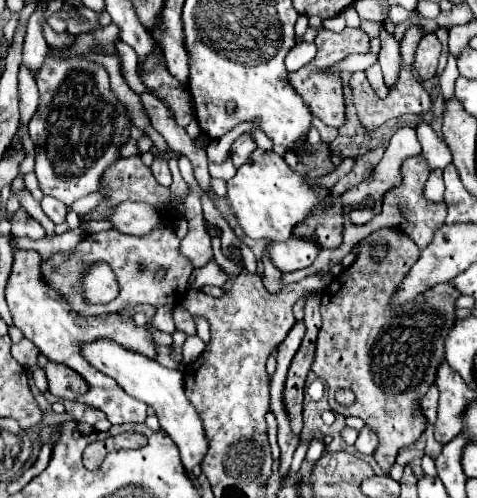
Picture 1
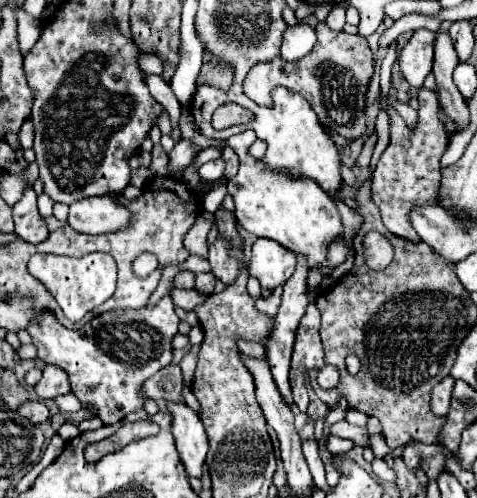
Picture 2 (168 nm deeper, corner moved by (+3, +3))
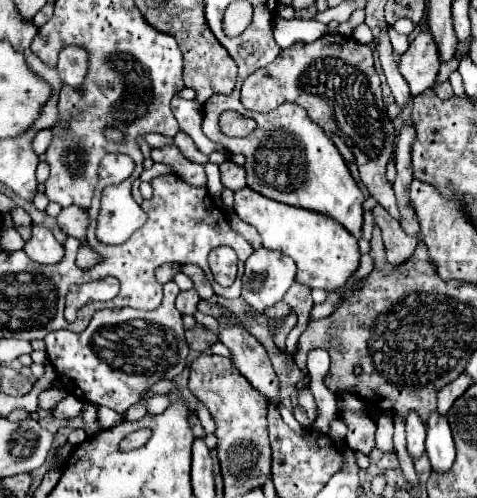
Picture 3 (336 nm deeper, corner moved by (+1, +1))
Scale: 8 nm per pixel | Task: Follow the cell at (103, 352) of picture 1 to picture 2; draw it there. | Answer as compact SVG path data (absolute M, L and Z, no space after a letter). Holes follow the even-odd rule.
M168 402L168 410L174 416L172 432L176 438L180 458L186 466L186 472L188 472L188 476L200 478L204 460L206 460L206 452L208 452L208 438L202 428L202 420L186 404Z

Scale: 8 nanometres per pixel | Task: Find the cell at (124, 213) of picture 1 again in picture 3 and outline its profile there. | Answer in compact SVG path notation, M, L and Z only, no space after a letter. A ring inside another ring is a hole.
M78 206L62 208L62 212L58 214L56 222L60 224L60 228L64 230L66 236L74 236L78 240L86 240L86 232L88 232L88 224L90 224L88 210L78 208Z

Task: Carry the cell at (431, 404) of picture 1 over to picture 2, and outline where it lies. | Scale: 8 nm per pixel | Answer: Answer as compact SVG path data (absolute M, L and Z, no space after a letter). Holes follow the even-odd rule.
M452 376L444 378L440 384L434 386L434 390L432 390L432 412L434 414L438 414L438 416L446 416L448 414L452 388L454 388L454 378Z

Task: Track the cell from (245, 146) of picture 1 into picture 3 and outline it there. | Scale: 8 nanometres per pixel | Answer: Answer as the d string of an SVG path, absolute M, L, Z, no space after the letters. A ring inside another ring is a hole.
M226 160L220 164L220 174L222 174L222 184L230 190L240 190L246 186L246 170L244 166L234 164L232 160Z

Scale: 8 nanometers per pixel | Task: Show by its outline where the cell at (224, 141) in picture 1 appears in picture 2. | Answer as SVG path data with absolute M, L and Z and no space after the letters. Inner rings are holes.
M218 158L218 160L206 162L204 166L198 168L198 172L200 172L200 176L202 176L204 180L218 180L218 178L222 176L222 172L224 172L224 160Z

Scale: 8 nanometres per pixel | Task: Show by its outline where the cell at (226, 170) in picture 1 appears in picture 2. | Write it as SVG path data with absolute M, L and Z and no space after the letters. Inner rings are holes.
M217 183L205 196L203 209L210 213L215 213L227 195L227 187L222 183Z

